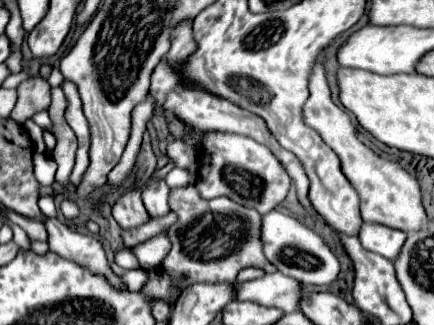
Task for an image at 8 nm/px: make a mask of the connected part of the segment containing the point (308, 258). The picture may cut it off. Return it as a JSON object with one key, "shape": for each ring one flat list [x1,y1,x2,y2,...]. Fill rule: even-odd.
{"shape":[[272,210,264,216,262,232,264,232,264,254,268,262,272,262,282,274,292,276,302,284,314,284,314,286,328,286,338,278,340,274,338,258,330,252,324,240,316,232,306,228,302,222,278,210]]}

